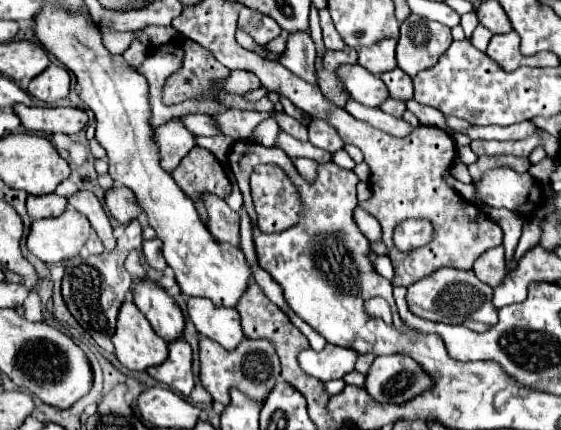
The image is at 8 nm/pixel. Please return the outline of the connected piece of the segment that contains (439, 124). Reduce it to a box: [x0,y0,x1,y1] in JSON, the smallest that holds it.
[406,100,450,132]

